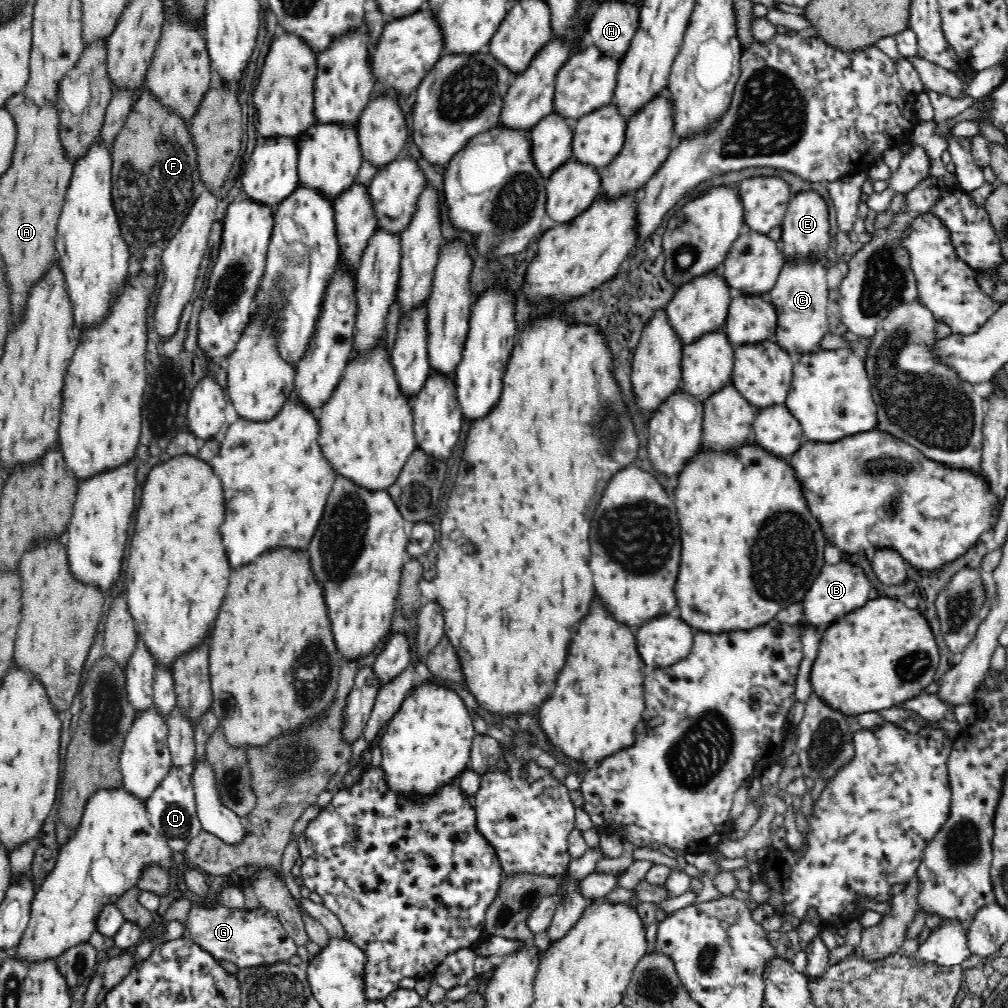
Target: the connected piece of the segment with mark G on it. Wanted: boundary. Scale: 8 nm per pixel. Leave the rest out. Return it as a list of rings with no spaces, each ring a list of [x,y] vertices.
[[[220,904],[208,909],[192,906],[187,929],[204,950],[217,960],[228,960],[239,968],[287,962],[297,955],[298,946],[288,936],[283,924],[264,906],[257,909],[233,909]]]

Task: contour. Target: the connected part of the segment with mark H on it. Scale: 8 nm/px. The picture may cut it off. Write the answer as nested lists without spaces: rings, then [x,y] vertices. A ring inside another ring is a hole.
[[[600,4],[591,15],[589,44],[601,56],[620,64],[638,30],[639,9],[626,4]]]

